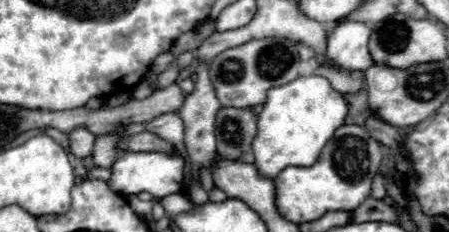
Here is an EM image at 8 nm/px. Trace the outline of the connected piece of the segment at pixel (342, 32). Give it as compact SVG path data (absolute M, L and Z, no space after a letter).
M339 23L327 41L325 59L337 69L369 69L373 65L373 59L367 51L369 35L371 27L367 23Z

